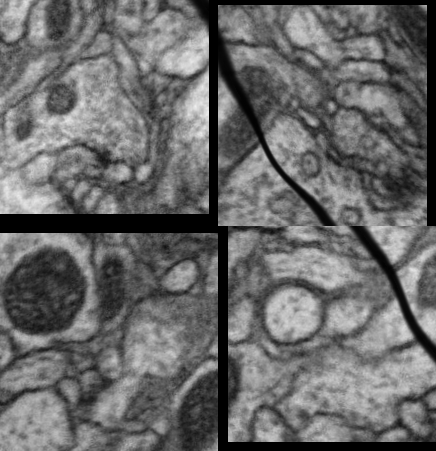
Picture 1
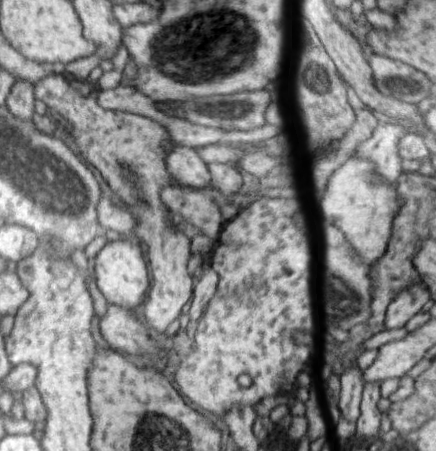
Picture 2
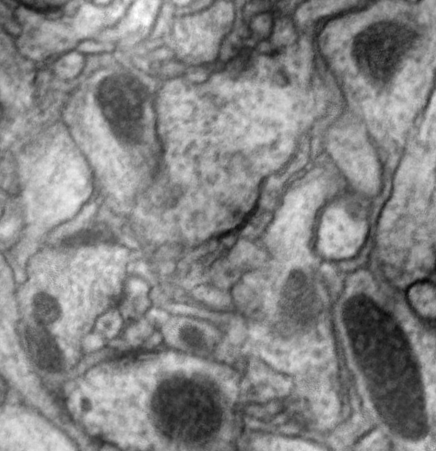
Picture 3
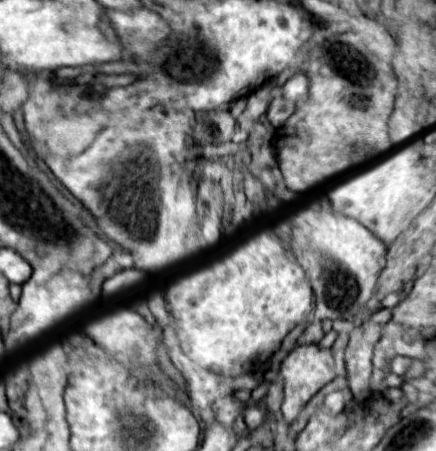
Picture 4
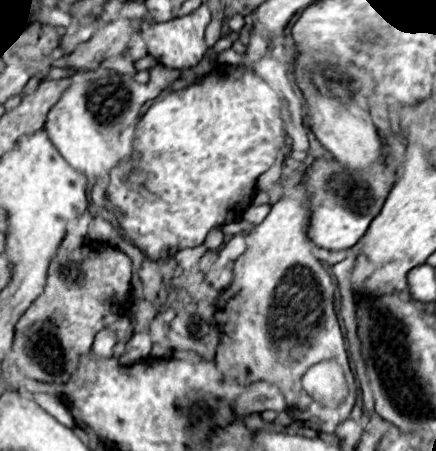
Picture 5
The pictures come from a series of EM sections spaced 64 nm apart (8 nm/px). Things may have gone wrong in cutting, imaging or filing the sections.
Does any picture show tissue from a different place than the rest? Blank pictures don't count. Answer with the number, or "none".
none

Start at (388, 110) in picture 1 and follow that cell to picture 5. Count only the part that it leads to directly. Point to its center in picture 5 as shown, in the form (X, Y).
(158, 7)

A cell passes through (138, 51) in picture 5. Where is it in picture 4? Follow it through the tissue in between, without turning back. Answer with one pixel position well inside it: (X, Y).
(339, 354)

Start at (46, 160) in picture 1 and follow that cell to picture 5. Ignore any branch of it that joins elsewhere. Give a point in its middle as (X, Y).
(103, 343)

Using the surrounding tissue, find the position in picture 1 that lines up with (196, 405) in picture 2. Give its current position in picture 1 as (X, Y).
(405, 251)

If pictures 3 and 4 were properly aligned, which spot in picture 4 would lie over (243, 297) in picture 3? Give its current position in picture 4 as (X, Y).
(185, 182)

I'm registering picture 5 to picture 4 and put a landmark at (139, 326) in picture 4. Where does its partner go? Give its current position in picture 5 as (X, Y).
(324, 132)

